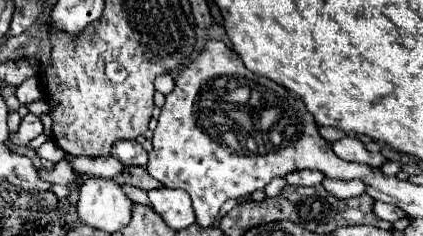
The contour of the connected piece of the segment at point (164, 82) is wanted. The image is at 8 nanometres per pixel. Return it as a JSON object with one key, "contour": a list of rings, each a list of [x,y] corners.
{"contour":[[[168,73],[166,75],[158,75],[158,79],[154,79],[154,85],[156,85],[158,91],[162,91],[164,95],[168,95],[174,89],[174,79]]]}

